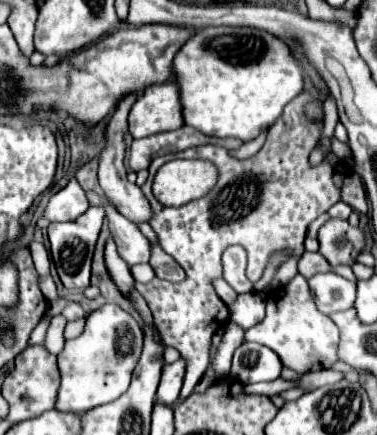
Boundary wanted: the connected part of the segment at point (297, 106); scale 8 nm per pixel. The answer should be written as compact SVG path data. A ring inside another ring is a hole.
M302 92L296 96L296 100L288 102L280 122L270 128L266 144L248 160L236 160L234 156L228 156L226 148L220 146L200 146L180 154L160 156L148 168L150 176L142 190L152 206L150 226L156 232L162 250L174 256L174 260L186 270L186 280L180 284L168 284L155 277L148 284L136 284L136 290L148 302L162 342L166 346L174 346L188 360L180 400L186 400L192 394L194 386L200 382L208 368L212 334L229 322L228 307L212 292L212 280L222 278L222 252L232 244L240 244L248 252L246 276L256 282L260 280L268 256L274 250L290 248L294 250L294 256L300 256L304 252L308 224L340 200L340 188L336 188L332 180L332 166L328 162L320 162L316 168L308 164L308 156L322 132L320 124L310 122L304 116L302 108L310 100L312 96ZM174 158L212 160L220 170L220 178L214 190L210 190L204 198L180 208L164 208L152 196L150 184L156 170Z

